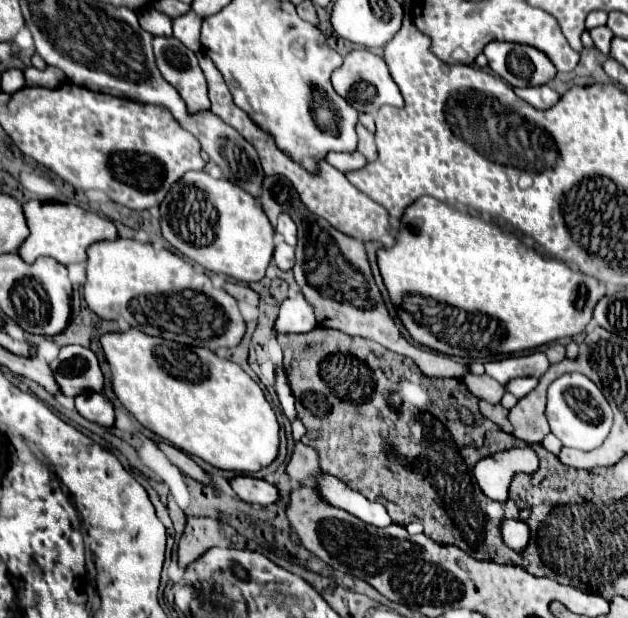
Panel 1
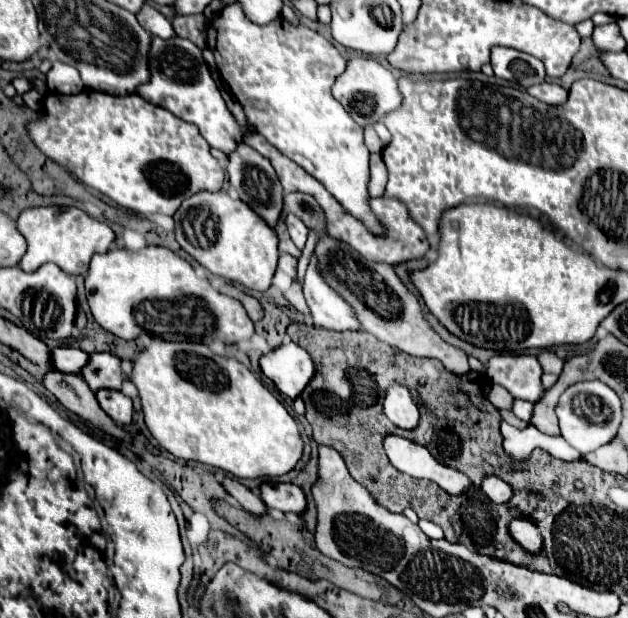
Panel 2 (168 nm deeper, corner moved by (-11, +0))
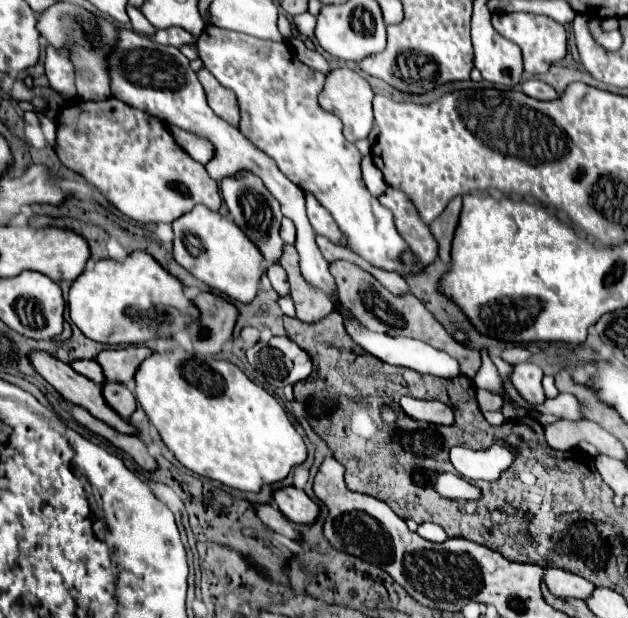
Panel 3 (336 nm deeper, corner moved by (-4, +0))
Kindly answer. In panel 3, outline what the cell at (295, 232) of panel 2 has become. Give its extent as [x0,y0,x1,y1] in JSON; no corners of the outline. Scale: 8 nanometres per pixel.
[280,217,296,245]

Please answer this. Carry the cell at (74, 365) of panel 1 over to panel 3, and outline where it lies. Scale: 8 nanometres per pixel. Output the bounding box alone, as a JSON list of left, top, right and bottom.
[96,347,152,383]

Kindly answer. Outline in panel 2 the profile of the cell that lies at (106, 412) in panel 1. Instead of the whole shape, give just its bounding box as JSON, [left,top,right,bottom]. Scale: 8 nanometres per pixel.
[97,389,133,425]

